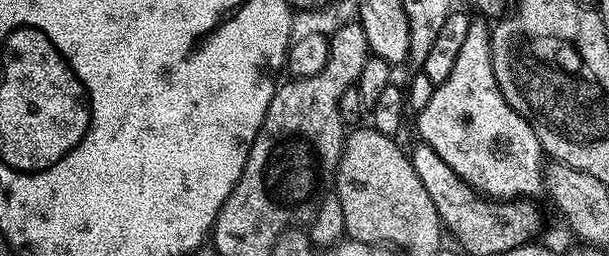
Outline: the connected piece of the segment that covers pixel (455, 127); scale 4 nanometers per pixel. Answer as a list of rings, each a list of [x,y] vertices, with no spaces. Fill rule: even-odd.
[[[476,17],[471,20],[466,34],[466,41],[463,42],[462,49],[458,53],[454,69],[451,70],[446,81],[436,85],[434,97],[430,97],[426,109],[419,111],[415,119],[416,127],[420,130],[419,138],[423,142],[428,143],[430,149],[434,149],[434,153],[438,153],[438,157],[442,157],[442,161],[446,161],[446,165],[450,165],[450,169],[454,169],[454,173],[460,178],[461,184],[467,185],[473,192],[479,193],[492,201],[516,201],[521,197],[539,196],[545,190],[546,173],[538,173],[538,169],[536,169],[536,165],[546,165],[546,163],[536,163],[536,150],[541,147],[540,142],[534,133],[531,123],[527,119],[522,118],[508,104],[506,97],[502,97],[500,86],[494,77],[490,27],[483,18]],[[496,129],[500,133],[510,133],[510,145],[508,147],[512,147],[512,149],[508,149],[508,151],[520,153],[526,159],[526,161],[522,161],[522,167],[520,167],[522,173],[512,175],[514,179],[508,179],[510,181],[508,185],[504,185],[502,181],[510,175],[510,169],[508,169],[508,173],[494,173],[494,171],[496,171],[496,165],[498,165],[498,169],[510,167],[510,161],[514,161],[514,155],[508,155],[506,151],[494,155],[492,151],[490,153],[486,151],[486,141],[470,141],[474,137],[486,137],[488,131],[496,131]],[[528,177],[536,177],[536,185],[524,185],[524,183],[530,181]]]

